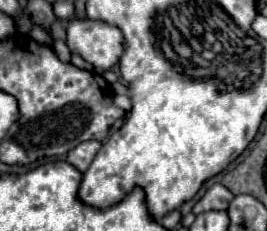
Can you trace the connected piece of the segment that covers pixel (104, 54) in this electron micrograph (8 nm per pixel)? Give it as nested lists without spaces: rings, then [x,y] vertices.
[[[72,19],[66,29],[66,45],[72,55],[80,55],[96,73],[104,75],[118,63],[124,51],[124,37],[108,23]]]

